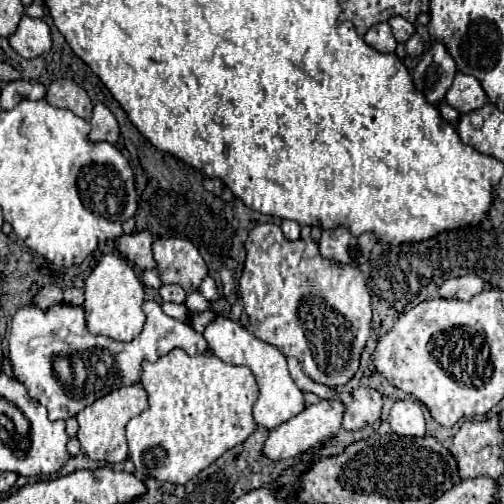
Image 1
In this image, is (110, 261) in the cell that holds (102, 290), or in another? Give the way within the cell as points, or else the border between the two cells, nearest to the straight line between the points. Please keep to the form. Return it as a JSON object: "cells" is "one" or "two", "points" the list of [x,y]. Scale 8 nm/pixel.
{"cells":"one","points":[[109,275]]}

